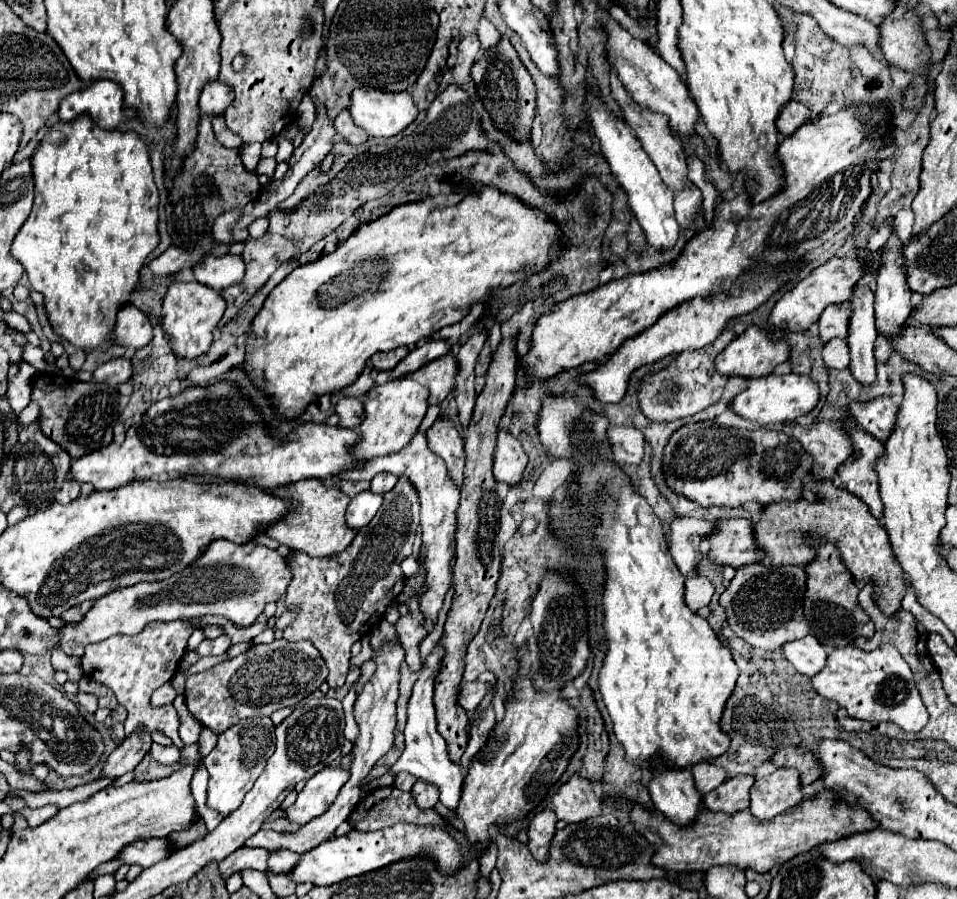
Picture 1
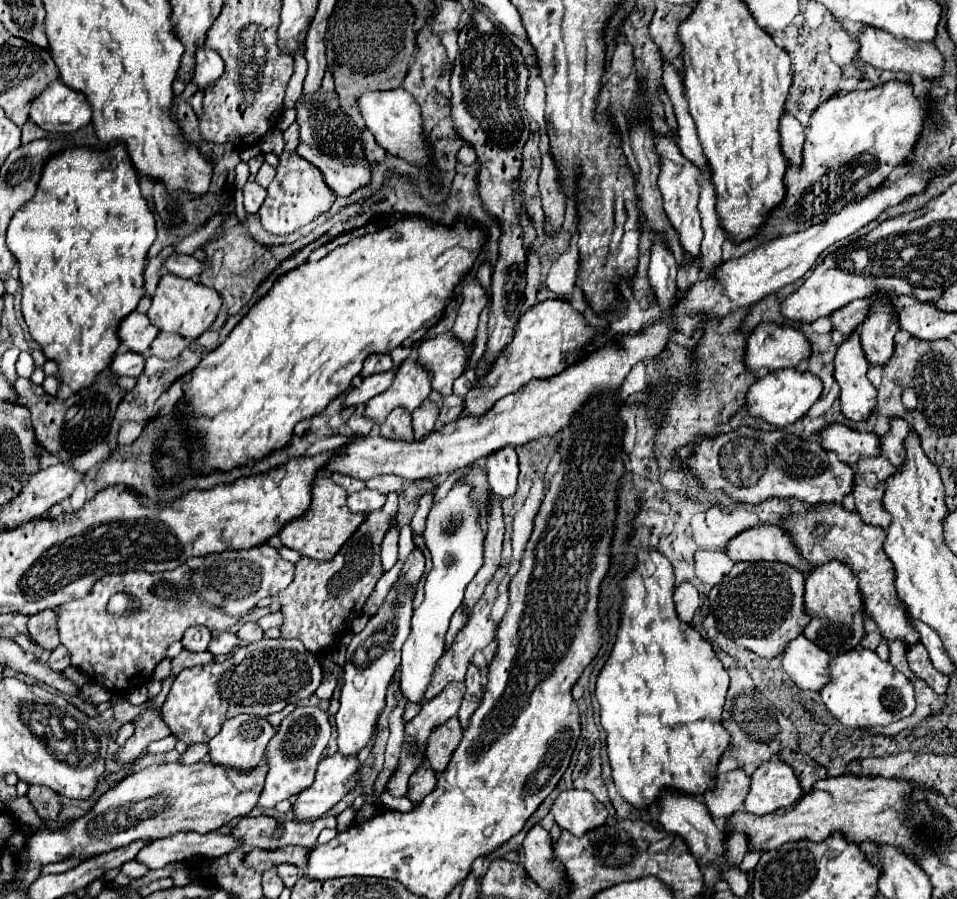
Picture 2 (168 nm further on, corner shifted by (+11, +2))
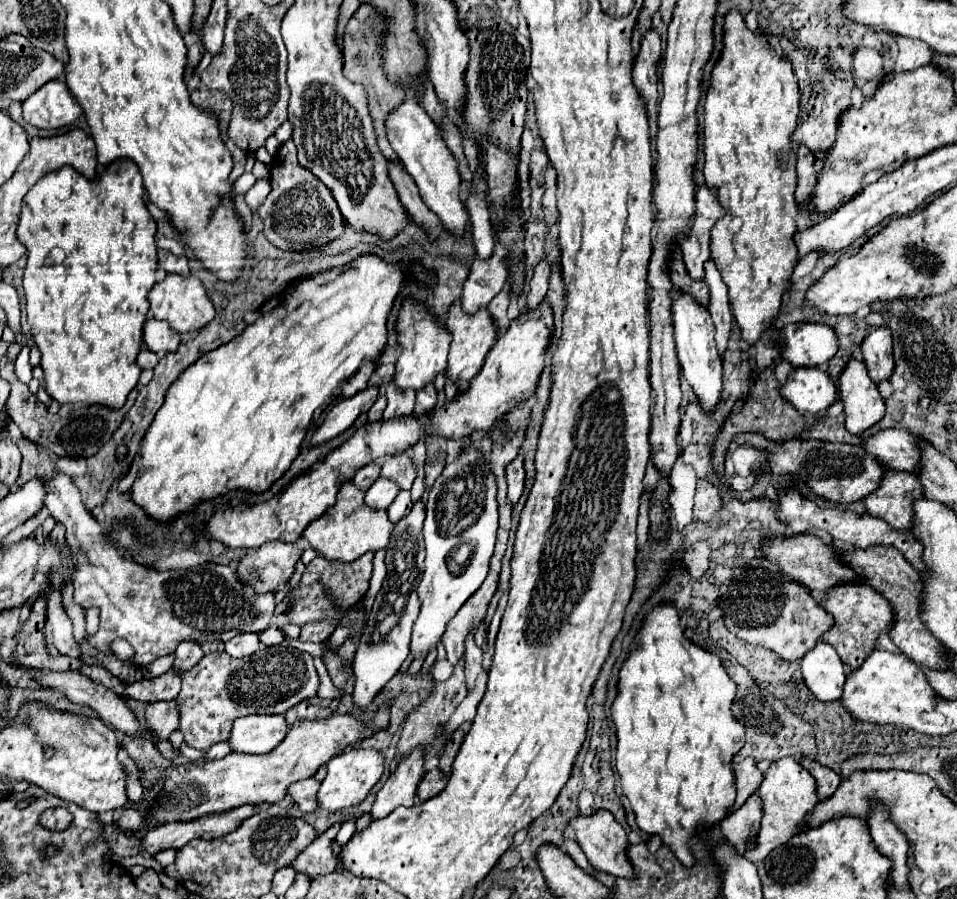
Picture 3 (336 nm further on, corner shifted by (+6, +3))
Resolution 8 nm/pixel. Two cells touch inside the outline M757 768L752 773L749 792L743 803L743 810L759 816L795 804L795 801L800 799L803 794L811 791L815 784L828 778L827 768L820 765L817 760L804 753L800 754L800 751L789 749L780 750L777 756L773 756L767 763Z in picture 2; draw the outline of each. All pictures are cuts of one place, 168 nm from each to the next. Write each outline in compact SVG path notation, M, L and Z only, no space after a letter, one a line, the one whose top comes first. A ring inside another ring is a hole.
M783 749L777 754L777 758L788 763L792 770L795 771L796 778L802 788L803 794L813 789L813 786L828 778L826 767L812 757L796 750Z
M773 756L752 773L743 810L752 815L766 815L795 804L803 795L792 767Z

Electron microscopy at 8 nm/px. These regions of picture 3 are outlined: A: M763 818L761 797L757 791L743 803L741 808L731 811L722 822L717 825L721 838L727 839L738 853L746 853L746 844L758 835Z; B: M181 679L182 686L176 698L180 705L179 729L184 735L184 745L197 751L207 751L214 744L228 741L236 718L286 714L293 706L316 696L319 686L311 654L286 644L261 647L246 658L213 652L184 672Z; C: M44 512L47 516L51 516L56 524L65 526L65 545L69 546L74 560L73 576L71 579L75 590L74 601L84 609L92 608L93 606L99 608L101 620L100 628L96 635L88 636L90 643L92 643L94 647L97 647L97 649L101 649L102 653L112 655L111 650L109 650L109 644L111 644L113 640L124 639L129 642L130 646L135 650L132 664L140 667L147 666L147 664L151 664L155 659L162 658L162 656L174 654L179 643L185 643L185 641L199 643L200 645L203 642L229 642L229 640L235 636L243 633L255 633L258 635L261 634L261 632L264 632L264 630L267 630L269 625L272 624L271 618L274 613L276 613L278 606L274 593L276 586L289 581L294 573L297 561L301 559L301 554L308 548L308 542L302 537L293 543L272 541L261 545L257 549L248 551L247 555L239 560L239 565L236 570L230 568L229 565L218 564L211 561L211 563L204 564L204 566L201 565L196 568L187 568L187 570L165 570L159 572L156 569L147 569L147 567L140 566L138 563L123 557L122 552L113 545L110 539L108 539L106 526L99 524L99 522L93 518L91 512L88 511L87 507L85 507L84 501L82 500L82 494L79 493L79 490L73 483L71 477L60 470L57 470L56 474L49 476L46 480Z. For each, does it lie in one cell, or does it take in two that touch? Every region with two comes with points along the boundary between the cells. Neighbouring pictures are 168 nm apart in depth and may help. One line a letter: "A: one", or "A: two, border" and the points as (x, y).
A: one
B: one
C: two, border (236, 570), (237, 575), (256, 591), (273, 592)

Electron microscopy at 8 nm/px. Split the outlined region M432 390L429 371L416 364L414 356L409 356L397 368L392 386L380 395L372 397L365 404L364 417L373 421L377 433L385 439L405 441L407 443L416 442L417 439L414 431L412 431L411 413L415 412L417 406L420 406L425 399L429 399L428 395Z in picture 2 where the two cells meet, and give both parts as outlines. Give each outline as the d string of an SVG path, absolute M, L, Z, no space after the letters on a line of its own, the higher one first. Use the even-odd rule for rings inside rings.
M409 356L397 368L392 386L365 404L364 417L378 428L394 409L415 412L417 406L429 399L432 390L429 371L416 364L414 356Z
M402 408L394 409L383 424L377 428L377 433L385 439L394 441L416 442L414 431L412 431L411 414Z

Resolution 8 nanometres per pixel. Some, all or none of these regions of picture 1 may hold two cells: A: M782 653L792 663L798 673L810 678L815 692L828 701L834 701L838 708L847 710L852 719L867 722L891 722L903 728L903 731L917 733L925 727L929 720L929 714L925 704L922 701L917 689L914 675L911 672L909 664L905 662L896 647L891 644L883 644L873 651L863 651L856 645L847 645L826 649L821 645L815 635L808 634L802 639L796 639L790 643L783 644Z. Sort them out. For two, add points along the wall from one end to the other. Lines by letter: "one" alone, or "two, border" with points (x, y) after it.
A: two, border (829, 651), (825, 659), (825, 665), (810, 678)

